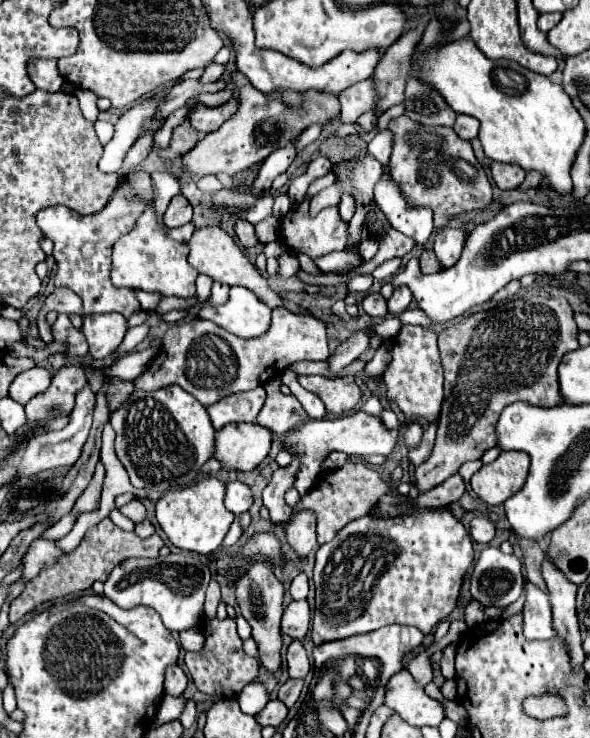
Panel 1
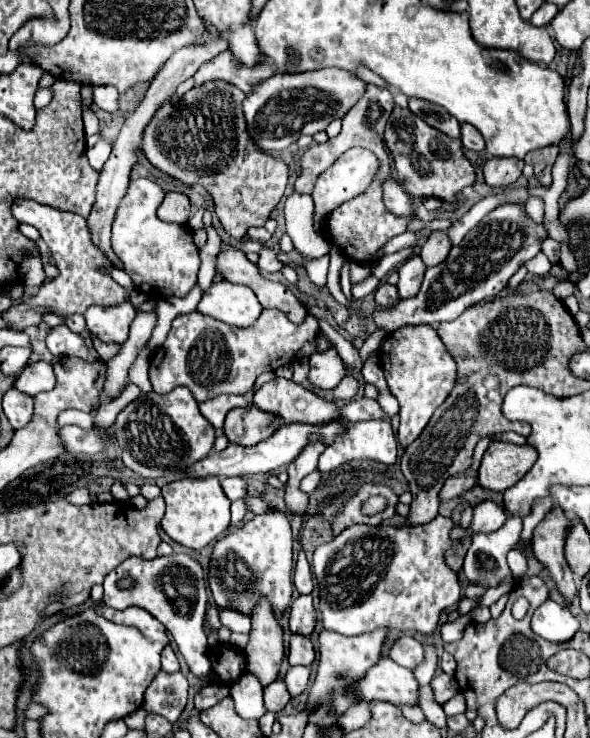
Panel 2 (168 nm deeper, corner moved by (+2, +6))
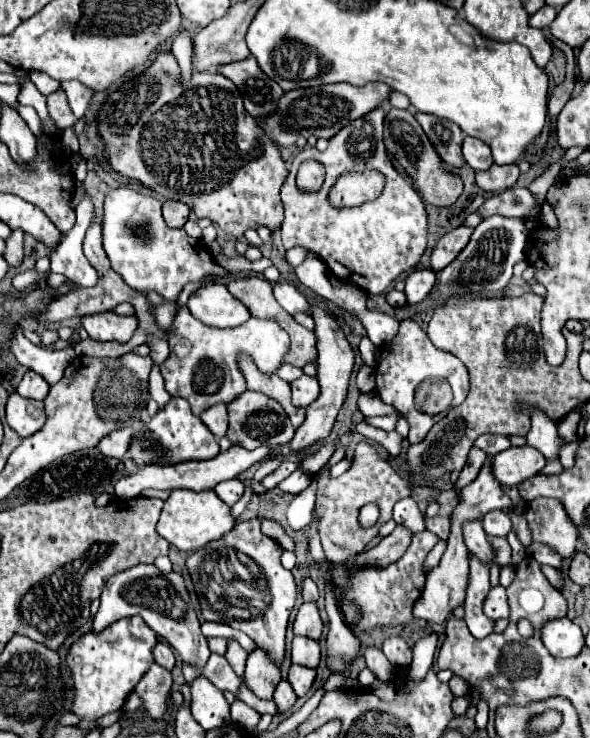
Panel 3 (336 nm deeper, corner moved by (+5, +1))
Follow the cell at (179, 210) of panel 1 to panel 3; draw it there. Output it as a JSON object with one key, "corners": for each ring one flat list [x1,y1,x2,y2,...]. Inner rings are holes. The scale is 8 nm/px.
{"corners":[[173,200,163,202,163,218,165,218,167,226,171,226,171,228,183,228,189,212,191,212,191,208,183,202,173,202]]}

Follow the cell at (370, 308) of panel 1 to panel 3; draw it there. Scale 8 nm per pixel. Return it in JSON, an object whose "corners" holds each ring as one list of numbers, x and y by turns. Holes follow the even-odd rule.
{"corners":[[389,290,387,292,387,302,389,302,389,306,393,306,393,308,403,308,403,306,407,306,407,296,403,294,403,292,399,292,399,290]]}

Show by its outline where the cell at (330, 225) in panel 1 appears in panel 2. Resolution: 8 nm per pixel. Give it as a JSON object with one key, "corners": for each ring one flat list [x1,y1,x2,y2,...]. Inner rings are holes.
{"corners":[[354,147,345,152,342,157,336,160,332,167,328,167,316,179,316,185,314,185,314,191,312,191,312,199,314,199,314,205,316,205,316,209,314,209,314,229,316,229,318,235,322,235,326,239,324,227,326,227,328,215,340,203,344,203,363,193,370,185,376,169,378,169,378,159,376,159,376,156,367,149]]}

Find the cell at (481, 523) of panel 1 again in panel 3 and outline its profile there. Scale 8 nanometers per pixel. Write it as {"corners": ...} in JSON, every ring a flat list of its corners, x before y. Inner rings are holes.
{"corners":[[503,510,487,512,487,514,483,516,483,528,485,528,485,532,491,534,491,536,507,538,507,534,511,532,511,518,509,518,507,512,503,512]]}

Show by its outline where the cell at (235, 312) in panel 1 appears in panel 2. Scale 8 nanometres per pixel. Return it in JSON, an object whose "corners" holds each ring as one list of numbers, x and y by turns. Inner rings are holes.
{"corners":[[218,281,204,291,198,311,232,327,250,327,260,317,262,305,250,287]]}

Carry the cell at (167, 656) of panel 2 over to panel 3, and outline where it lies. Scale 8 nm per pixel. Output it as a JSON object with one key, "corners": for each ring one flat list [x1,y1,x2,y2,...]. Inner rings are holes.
{"corners":[[157,642,157,646,153,648,153,656,155,656,155,662,167,670,171,670,175,666,175,656,173,656,173,650,169,648,169,644]]}

